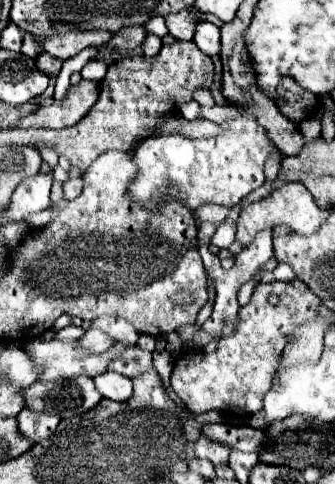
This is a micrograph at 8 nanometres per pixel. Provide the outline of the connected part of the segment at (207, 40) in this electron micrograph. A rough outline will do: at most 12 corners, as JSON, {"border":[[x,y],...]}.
{"border":[[198,22],[194,42],[208,56],[220,54],[220,28]]}

